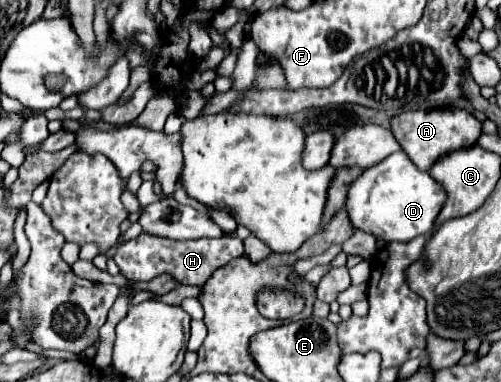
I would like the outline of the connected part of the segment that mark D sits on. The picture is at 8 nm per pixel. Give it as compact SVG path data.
M397 151L379 165L373 165L373 169L365 169L359 179L353 181L345 209L355 227L375 233L377 239L411 241L417 235L433 231L445 199L445 189L429 173L419 171L403 151Z

